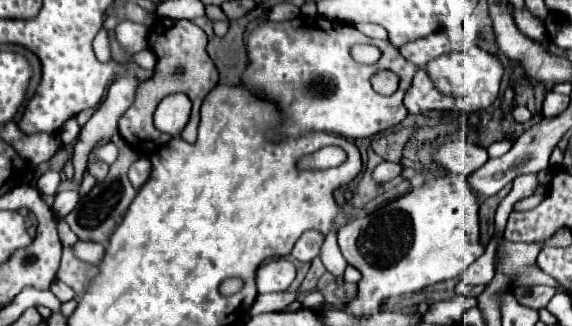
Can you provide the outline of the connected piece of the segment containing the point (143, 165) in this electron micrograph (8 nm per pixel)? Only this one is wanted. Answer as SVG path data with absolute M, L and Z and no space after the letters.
M140 157L138 161L134 161L128 177L130 177L134 189L140 189L146 183L146 179L150 177L150 161L146 157Z

